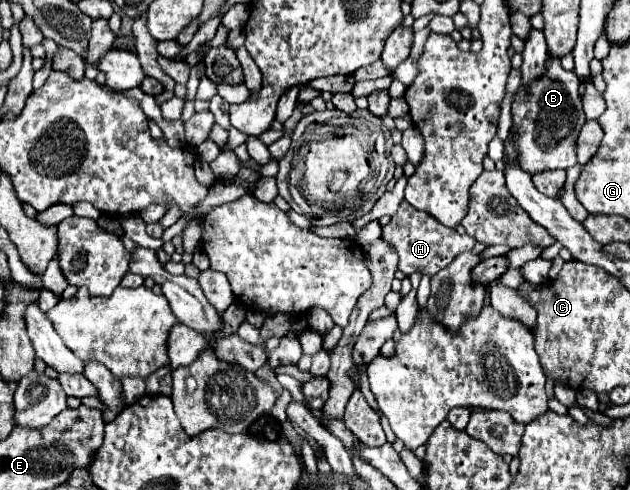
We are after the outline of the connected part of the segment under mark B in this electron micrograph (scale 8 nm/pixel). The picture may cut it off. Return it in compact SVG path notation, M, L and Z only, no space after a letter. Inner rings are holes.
M549 61L547 75L537 79L529 89L519 87L513 103L513 129L519 131L515 143L521 151L519 165L527 173L535 175L547 169L567 169L577 165L575 139L585 123L585 113L581 107L579 79L575 73L565 71L561 61ZM527 115L535 115L535 121Z

